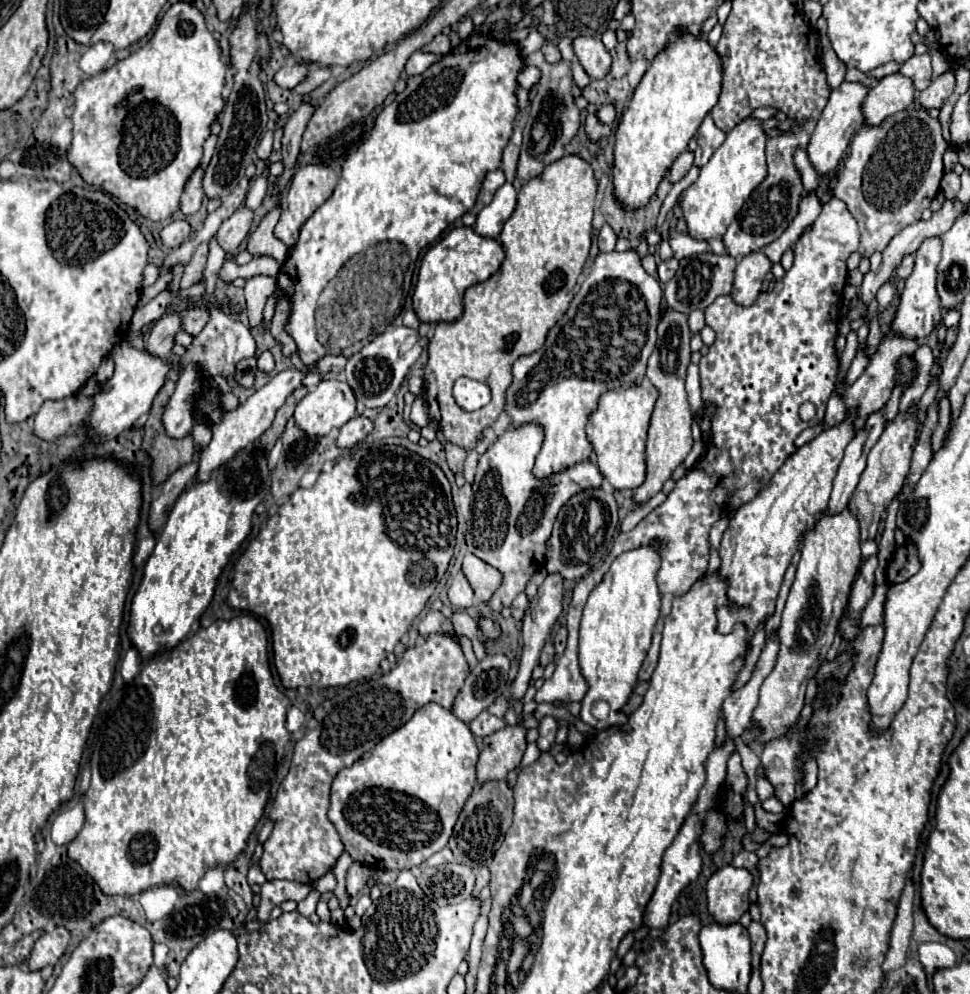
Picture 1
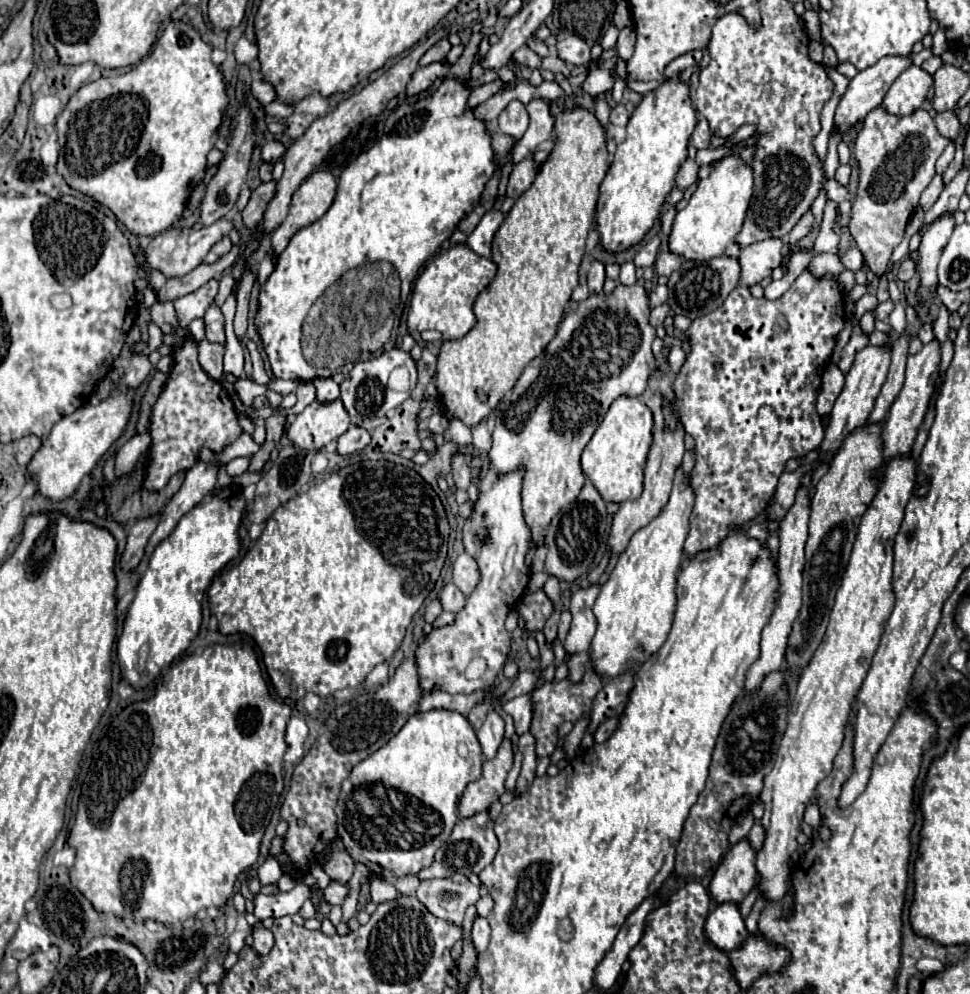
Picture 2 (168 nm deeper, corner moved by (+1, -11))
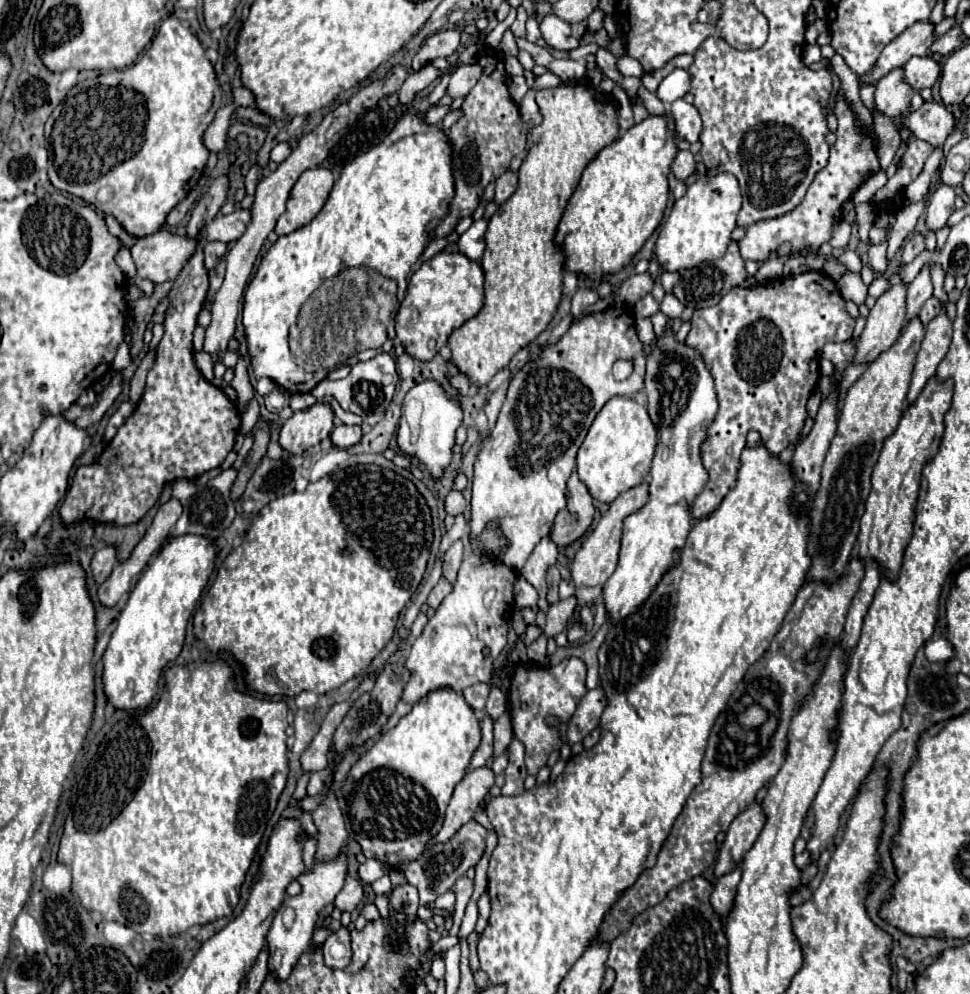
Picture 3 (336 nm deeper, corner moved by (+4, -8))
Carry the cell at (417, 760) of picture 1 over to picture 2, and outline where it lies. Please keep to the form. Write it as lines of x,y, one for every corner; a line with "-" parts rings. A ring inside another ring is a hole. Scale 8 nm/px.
429,710
413,714
399,734
387,742
387,746
359,762
343,782
335,808
337,834
343,840
347,852
357,862
367,864
371,870
381,866
393,876
417,874
421,868
433,862
435,852
449,838
455,822
459,820
459,798
465,786
481,776
481,766
483,752
477,734
463,714
455,710
-
461,748
465,748
465,752
-
379,816
383,816
383,824
373,822

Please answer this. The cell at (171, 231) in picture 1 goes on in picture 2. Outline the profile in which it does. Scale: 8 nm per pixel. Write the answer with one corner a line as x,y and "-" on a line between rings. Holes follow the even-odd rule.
221,218
219,222
201,228
201,230
191,230
191,228
181,228
181,226
173,226
161,234
157,234
149,246
145,248
145,260
153,270
163,272
167,278
181,278
185,274
189,274
193,268
197,268
203,258
207,256
207,252
211,250
211,246
215,242
219,242
223,236
227,236
233,230
233,222
227,218

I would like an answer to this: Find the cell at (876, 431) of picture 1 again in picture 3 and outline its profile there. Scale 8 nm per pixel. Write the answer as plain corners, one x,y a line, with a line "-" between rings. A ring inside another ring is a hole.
924,265
924,269
918,273
918,277
908,285
908,293
906,293
906,323
910,323
914,317
918,317
922,305
930,297
932,297
930,267

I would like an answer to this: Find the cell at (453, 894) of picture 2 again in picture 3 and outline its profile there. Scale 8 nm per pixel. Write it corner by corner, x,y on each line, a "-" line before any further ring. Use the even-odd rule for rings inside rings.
466,875
460,877
454,885
452,885
452,891
456,895
456,911
454,911
454,931
450,931
450,935
456,935
458,933
458,927
460,927
460,921
464,917
464,911
466,911
466,905
472,897
472,879
468,879

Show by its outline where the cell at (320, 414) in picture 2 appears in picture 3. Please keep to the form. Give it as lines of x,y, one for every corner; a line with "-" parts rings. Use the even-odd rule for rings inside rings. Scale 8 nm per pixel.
316,403
296,411
280,429
280,445
294,455
318,445
334,429
334,411
328,403

